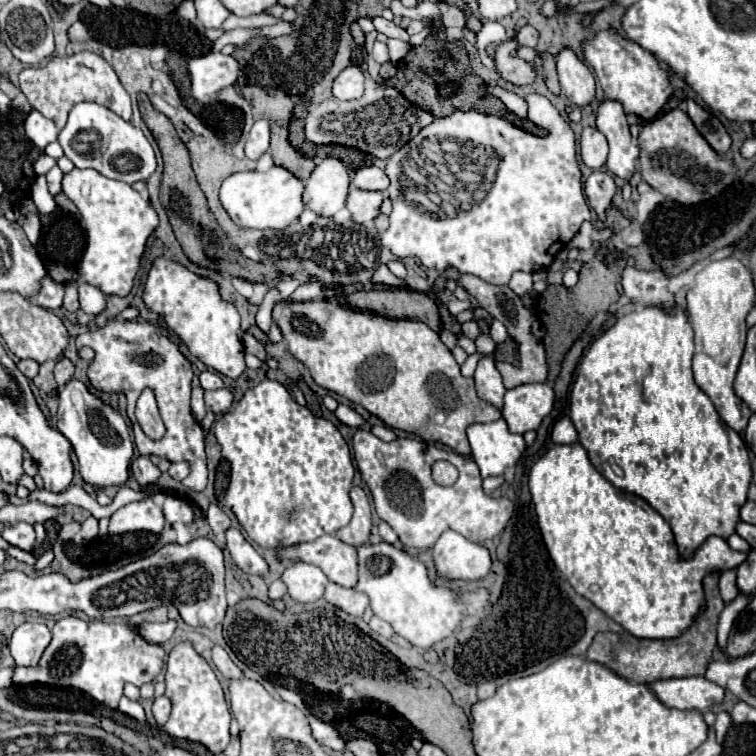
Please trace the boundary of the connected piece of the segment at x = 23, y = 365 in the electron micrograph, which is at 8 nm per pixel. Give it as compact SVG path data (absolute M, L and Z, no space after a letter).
M20 360L18 362L18 370L26 376L26 378L34 378L38 374L38 362L36 360Z

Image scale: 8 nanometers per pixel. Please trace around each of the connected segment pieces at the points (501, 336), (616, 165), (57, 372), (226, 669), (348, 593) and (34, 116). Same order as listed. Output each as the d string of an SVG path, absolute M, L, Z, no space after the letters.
M494 320L492 322L492 328L490 328L490 336L494 338L496 344L502 344L508 338L508 330L504 328L504 324L500 324L498 320Z
M604 98L604 102L598 108L596 126L606 136L608 146L610 146L606 168L614 176L628 182L636 170L640 148L638 148L638 142L632 140L630 136L630 128L628 128L622 106L614 100Z
M68 358L58 360L56 368L54 368L54 378L56 378L58 386L64 386L66 382L70 382L72 376L74 376L74 364Z
M214 646L212 648L212 660L216 664L216 668L224 674L224 678L234 678L234 676L242 676L240 668L230 660L230 656L226 654L226 650L222 646Z
M334 582L328 584L324 598L330 604L334 604L334 606L338 606L338 608L346 610L348 614L354 614L354 616L362 616L364 610L368 608L368 604L370 604L366 594L362 594L362 592L354 590L354 588L344 588L344 586L334 584Z
M32 110L24 122L24 130L28 140L38 146L40 150L44 150L50 142L54 142L58 138L58 128L54 126L52 120L44 118L40 112Z

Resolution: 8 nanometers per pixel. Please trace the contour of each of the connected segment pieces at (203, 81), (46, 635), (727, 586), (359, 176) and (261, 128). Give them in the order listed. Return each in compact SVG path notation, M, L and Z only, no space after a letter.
M206 54L188 60L190 94L196 102L208 102L216 92L232 86L238 78L238 62L224 54Z
M26 622L18 626L8 642L16 666L36 666L42 652L50 644L50 630L42 622Z
M726 570L726 572L720 576L720 594L722 594L722 598L724 598L726 604L738 596L736 570Z
M364 166L360 170L356 170L352 184L358 190L378 190L378 192L386 192L388 188L388 176L384 170L376 168L376 166Z
M266 120L254 122L254 126L250 130L250 138L244 148L246 158L258 160L264 152L268 152L268 142L270 142L270 124L266 124Z

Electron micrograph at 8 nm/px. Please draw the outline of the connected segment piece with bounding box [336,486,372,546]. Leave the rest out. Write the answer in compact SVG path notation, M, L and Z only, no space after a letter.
M354 486L350 490L350 500L354 506L352 520L348 526L344 526L336 532L336 538L340 538L346 544L352 544L352 546L364 546L364 544L368 544L370 528L372 528L370 502L368 502L368 496L364 494L364 490L358 486Z

